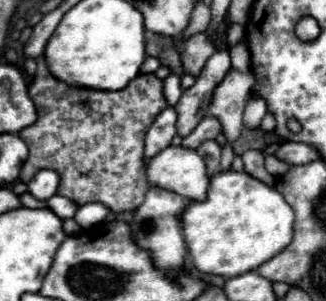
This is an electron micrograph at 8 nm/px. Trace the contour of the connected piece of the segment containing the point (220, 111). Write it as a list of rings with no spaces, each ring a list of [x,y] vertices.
[[[229,69],[229,73],[223,77],[223,81],[213,91],[211,103],[209,103],[209,115],[217,117],[223,125],[226,144],[221,155],[221,167],[229,170],[235,157],[232,149],[233,141],[239,139],[243,129],[243,109],[249,97],[249,89],[255,85],[253,73],[243,73],[237,69]]]

